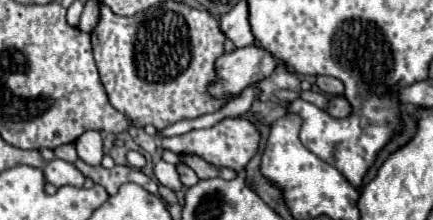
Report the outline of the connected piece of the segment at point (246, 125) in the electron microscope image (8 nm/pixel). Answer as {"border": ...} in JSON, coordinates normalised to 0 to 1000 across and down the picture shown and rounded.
{"border":[[[524,532],[483,586],[446,586],[413,623],[376,623],[372,668],[379,682],[400,686],[409,705],[423,705],[423,695],[460,705],[464,723],[473,723],[478,741],[487,741],[497,759],[533,759],[543,777],[557,777],[580,732],[580,714],[594,695],[598,632],[603,632],[603,605],[589,559],[580,559],[575,541],[561,541],[561,532]]]}

